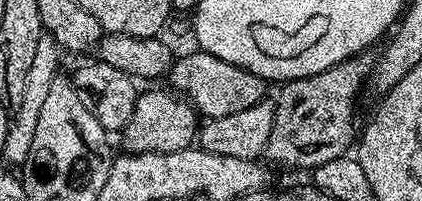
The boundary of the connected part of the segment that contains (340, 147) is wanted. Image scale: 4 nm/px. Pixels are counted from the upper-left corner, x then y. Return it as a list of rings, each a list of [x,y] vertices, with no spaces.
[[[366,50],[319,74],[284,81],[275,99],[271,138],[263,153],[264,159],[270,165],[312,170],[323,162],[331,162],[331,158],[346,155],[359,136],[357,99],[361,96],[361,87],[364,84],[366,87],[373,75],[374,63],[374,53]]]

